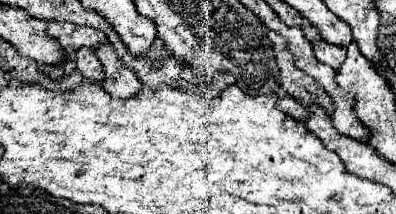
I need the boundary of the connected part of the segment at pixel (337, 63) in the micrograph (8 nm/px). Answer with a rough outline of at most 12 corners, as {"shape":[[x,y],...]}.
{"shape":[[325,41],[315,43],[321,63],[341,69],[347,49]]}

